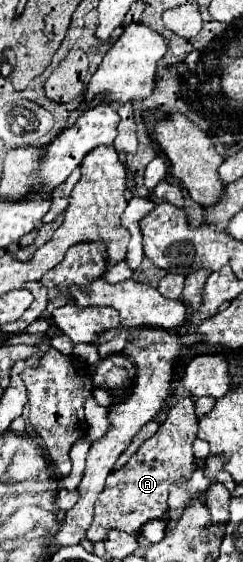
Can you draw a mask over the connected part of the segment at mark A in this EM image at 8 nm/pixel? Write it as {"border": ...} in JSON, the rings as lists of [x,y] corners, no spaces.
{"border":[[[190,398],[178,400],[178,404],[168,410],[166,422],[160,426],[158,434],[148,438],[138,452],[128,460],[128,464],[116,472],[112,472],[106,480],[104,492],[96,500],[94,522],[86,532],[90,542],[104,540],[104,532],[120,530],[136,534],[148,520],[162,518],[168,510],[166,500],[172,484],[180,484],[188,480],[192,472],[198,468],[192,444],[196,440],[198,420],[194,414],[194,404]]]}

